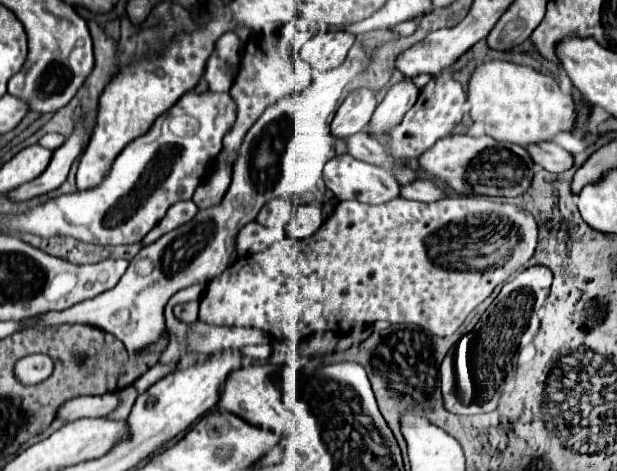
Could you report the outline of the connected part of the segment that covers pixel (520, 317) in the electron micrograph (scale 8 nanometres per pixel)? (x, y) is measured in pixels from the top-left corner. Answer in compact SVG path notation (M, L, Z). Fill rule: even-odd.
M531 266L517 274L513 280L505 282L497 298L483 312L475 328L461 336L451 348L453 356L453 378L457 384L457 396L463 404L489 402L489 410L497 408L495 396L501 394L501 384L505 380L505 366L515 360L515 354L521 346L523 334L527 332L535 312L543 306L549 296L551 270L547 266Z

